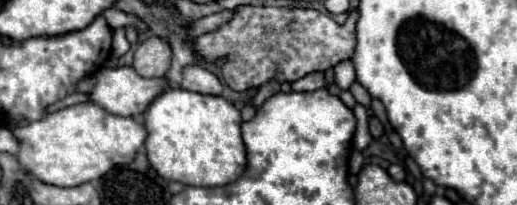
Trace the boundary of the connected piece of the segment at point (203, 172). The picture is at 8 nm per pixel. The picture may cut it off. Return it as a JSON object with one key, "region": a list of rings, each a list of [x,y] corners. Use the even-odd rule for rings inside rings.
{"region":[[[169,88],[159,94],[145,112],[147,128],[147,158],[153,170],[165,180],[177,180],[187,186],[221,186],[231,184],[245,170],[245,144],[241,140],[241,114],[221,96],[189,92],[183,88]]]}

